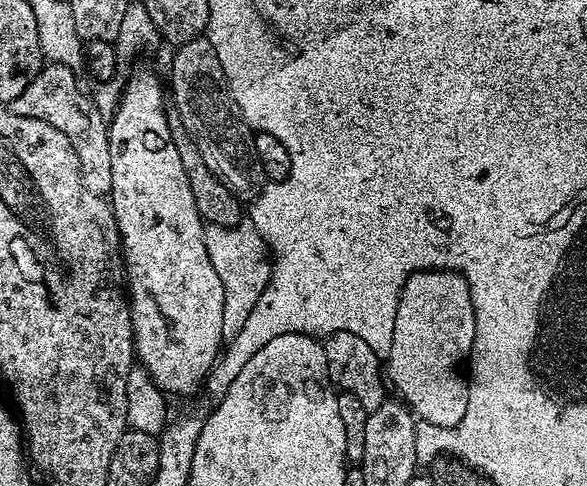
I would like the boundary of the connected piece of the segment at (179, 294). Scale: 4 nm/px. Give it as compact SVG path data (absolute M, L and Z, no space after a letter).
M140 71L128 84L126 82L123 84L122 94L117 102L116 109L110 116L108 140L110 141L110 169L114 172L110 202L112 211L116 214L116 224L120 230L120 242L126 272L126 291L130 296L132 309L132 342L136 345L135 358L138 360L139 366L148 372L149 377L153 379L161 392L167 393L169 396L171 396L170 394L192 395L199 387L201 390L205 386L207 377L212 368L215 367L226 343L224 326L222 325L224 290L222 289L222 281L218 281L218 273L214 270L214 265L210 265L210 253L206 253L206 241L204 240L206 224L194 205L194 193L190 193L190 181L186 181L186 169L182 169L182 160L178 157L174 137L170 137L170 125L168 124L166 110L166 87L165 84L164 87L160 84L160 79L154 72Z

